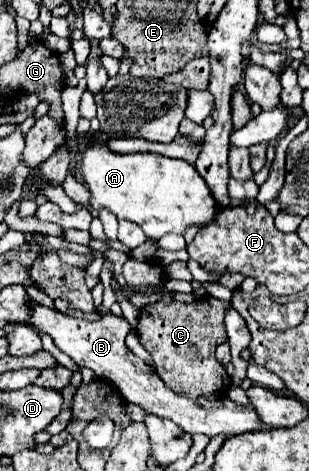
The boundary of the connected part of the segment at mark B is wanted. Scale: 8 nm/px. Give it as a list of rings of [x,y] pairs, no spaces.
[[[35,302],[31,304],[31,308],[33,308],[33,318],[29,322],[37,330],[49,334],[53,338],[53,342],[57,344],[57,348],[63,350],[67,356],[71,356],[73,362],[77,362],[81,368],[83,366],[91,368],[95,372],[95,376],[107,378],[109,382],[113,382],[117,386],[117,390],[121,390],[121,394],[127,402],[137,404],[143,410],[155,414],[159,418],[167,418],[167,420],[175,422],[185,432],[189,432],[189,434],[199,432],[199,434],[205,434],[211,438],[211,436],[219,436],[219,434],[237,436],[237,434],[259,432],[259,430],[267,428],[251,404],[241,406],[241,404],[231,402],[229,398],[211,402],[207,398],[189,400],[189,398],[177,396],[171,388],[165,386],[165,382],[141,358],[137,358],[135,354],[131,354],[125,348],[125,336],[131,332],[131,324],[123,316],[105,314],[95,322],[87,322],[87,320],[65,316],[57,310],[45,308]]]

